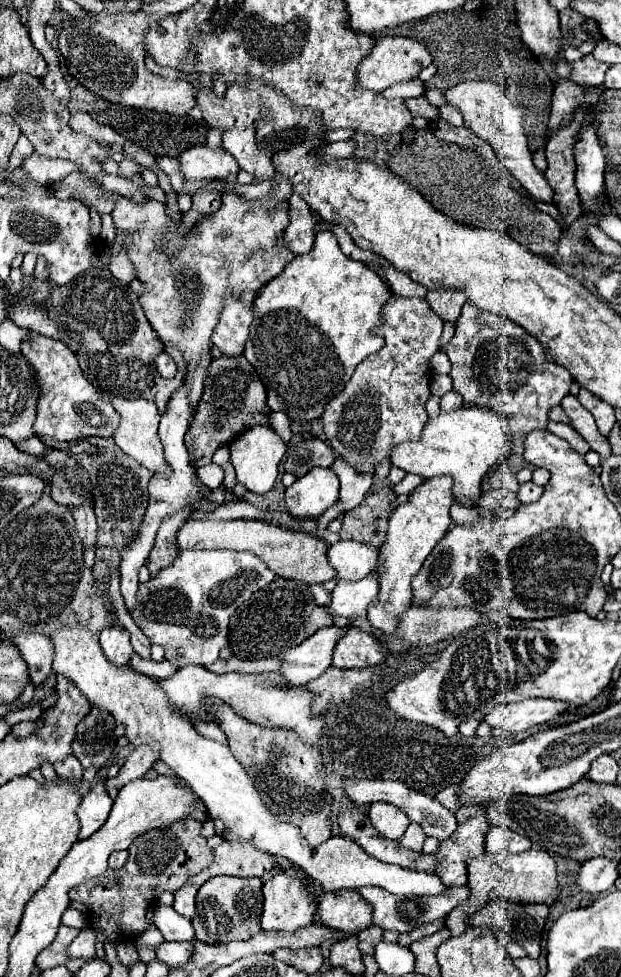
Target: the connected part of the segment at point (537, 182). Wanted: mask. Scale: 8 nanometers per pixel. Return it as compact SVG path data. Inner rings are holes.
M466 81L466 83L460 83L452 89L448 89L446 99L450 105L460 109L460 113L464 117L464 125L470 131L474 131L480 139L484 139L486 143L490 143L494 147L494 151L500 157L500 161L504 163L504 167L520 181L520 185L536 201L542 201L548 205L554 203L554 191L552 191L548 179L532 163L532 151L528 149L528 137L522 127L522 115L512 105L512 101L504 95L500 85L488 83L488 81Z

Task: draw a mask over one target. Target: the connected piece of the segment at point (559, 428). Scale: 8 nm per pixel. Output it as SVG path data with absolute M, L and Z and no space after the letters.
M548 423L548 431L550 433L554 433L556 437L562 437L564 441L568 441L580 455L586 455L588 451L590 451L590 447L588 447L588 443L570 427L570 425L566 425L566 423Z

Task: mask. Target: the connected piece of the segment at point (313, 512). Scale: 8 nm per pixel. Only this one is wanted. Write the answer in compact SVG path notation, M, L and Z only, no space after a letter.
M314 467L286 489L286 511L298 519L318 519L338 501L338 477L332 469Z

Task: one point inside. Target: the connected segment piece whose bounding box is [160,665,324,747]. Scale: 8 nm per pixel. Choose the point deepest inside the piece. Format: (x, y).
(289, 707)

